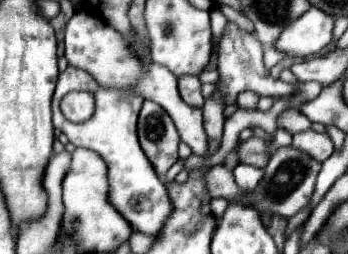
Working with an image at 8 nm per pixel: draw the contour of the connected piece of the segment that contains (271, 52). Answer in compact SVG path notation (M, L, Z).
M265 48L265 56L263 58L265 58L265 68L271 70L277 62L281 62L285 58L285 54L279 52L279 50L275 50L275 48Z

